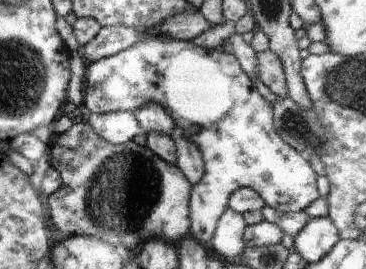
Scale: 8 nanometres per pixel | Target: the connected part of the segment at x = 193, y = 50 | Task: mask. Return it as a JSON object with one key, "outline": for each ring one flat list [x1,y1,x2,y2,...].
{"outline":[[156,35,145,42,122,50,116,55,103,57,85,68,83,103,91,114,107,114,117,111,137,110,145,102,157,102,173,117,176,126,183,130,183,136,193,142,201,151,205,174,193,185,192,192,192,233,201,245,209,243,215,236,216,225,228,208,232,193,241,187,254,190,261,200,278,213,304,211,320,196,317,192,317,174,313,171,307,155,296,151,286,143,271,122,273,110,255,90,253,82,239,68,239,61,232,53,219,49,199,48,193,41,169,39]]}

